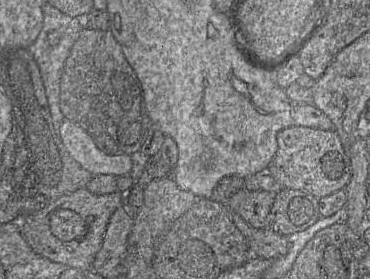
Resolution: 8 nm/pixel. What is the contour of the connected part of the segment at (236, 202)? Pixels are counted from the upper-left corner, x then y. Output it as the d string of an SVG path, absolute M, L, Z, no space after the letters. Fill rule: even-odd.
M241 188L225 204L230 212L239 214L255 229L266 228L268 216L277 192L250 191Z

